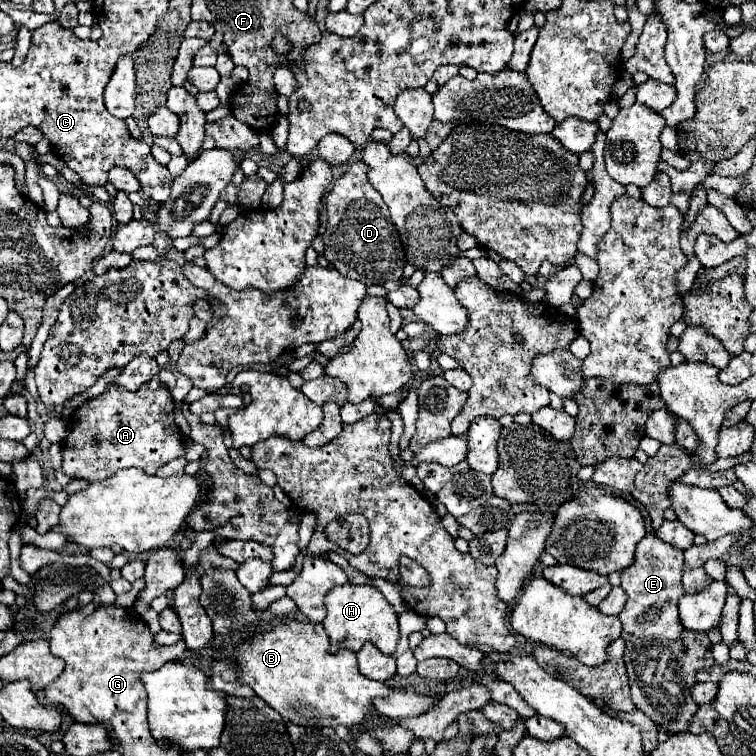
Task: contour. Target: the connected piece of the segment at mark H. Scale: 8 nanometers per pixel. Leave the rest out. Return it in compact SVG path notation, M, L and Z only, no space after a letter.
M340 585L334 587L328 595L326 595L326 619L322 621L332 645L330 651L338 651L338 645L344 643L344 647L352 649L352 651L360 651L362 643L372 641L376 643L376 647L386 653L386 655L394 655L396 645L398 645L398 637L400 637L400 629L398 629L398 613L394 611L394 607L384 599L384 595L374 587L374 585Z

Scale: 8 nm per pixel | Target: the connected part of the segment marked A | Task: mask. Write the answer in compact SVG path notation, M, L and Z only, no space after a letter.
M158 377L144 383L144 387L134 393L110 389L94 399L88 399L72 413L68 439L62 441L64 475L72 479L104 481L126 467L138 467L154 475L162 465L186 453L182 433L174 425L172 411L172 393Z

